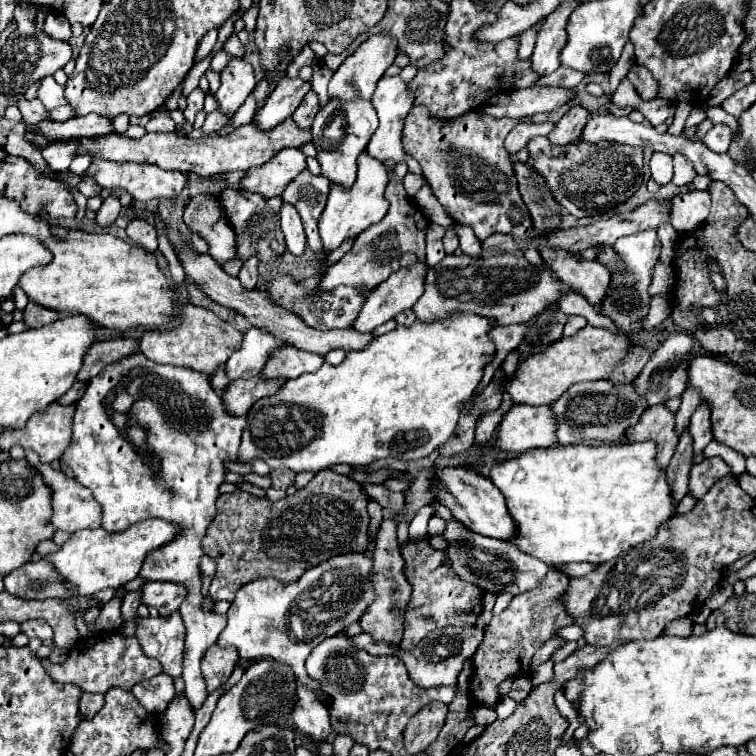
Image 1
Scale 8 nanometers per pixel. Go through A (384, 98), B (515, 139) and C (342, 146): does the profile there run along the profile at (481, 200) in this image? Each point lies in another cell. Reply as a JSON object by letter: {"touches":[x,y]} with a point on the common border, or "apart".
{"A":{"touches":[403,145]},"B":{"touches":[506,137]},"C":"apart"}

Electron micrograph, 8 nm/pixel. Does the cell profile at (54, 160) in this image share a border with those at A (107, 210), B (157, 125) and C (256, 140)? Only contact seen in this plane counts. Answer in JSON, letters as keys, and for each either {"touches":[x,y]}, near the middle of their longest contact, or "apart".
{"A":"apart","B":"apart","C":{"touches":[76,148]}}

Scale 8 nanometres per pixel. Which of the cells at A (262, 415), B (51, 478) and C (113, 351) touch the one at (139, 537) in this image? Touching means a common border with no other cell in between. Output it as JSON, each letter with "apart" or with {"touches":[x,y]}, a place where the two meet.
{"A":"apart","B":{"touches":[86,528]},"C":"apart"}

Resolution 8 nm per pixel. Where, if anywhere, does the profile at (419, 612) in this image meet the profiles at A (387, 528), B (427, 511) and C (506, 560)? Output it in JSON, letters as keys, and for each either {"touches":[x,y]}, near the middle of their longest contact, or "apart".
{"A":{"touches":[410,594]},"B":{"touches":[417,539]},"C":{"touches":[461,576]}}

